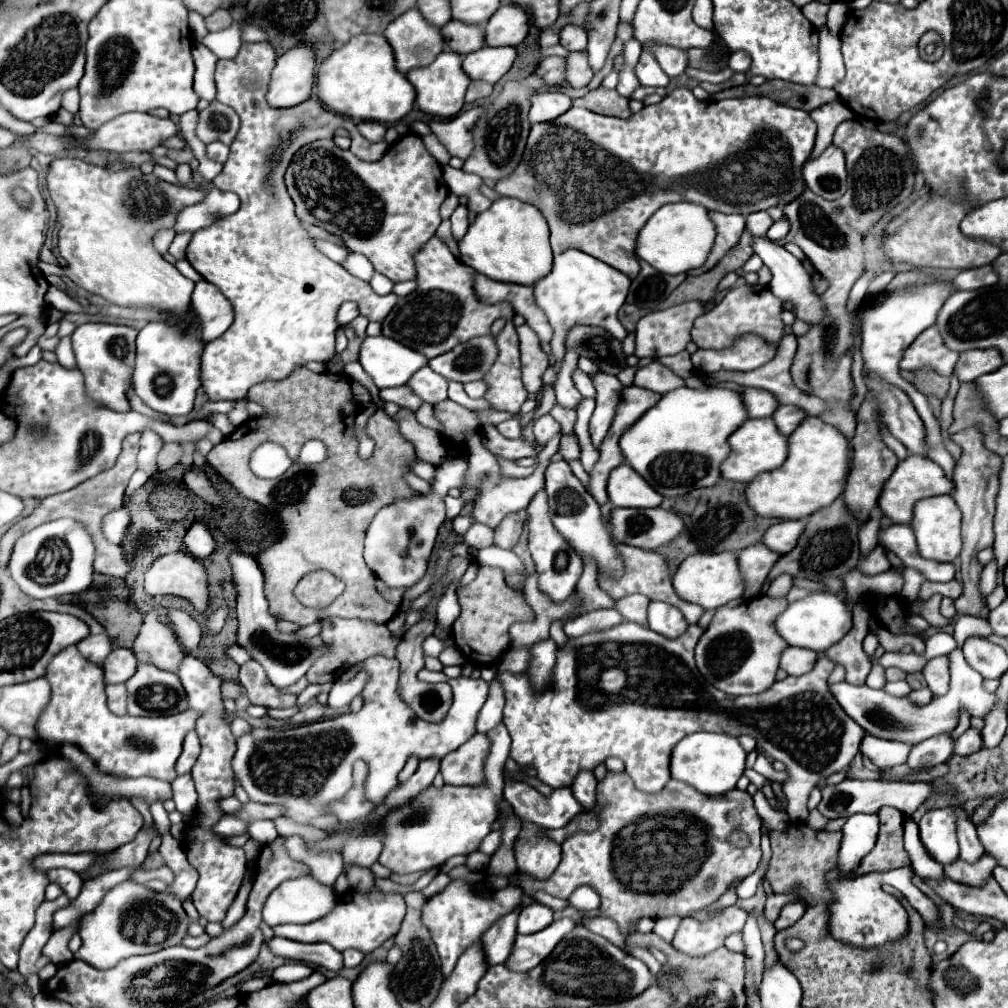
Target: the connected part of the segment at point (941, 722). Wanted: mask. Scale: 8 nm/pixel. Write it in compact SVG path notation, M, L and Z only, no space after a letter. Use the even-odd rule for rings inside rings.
M956 649L952 653L956 653L956 659L950 661L950 675L952 675L950 689L944 697L934 697L928 705L914 705L908 697L892 697L886 691L876 691L866 685L858 687L858 685L850 685L850 683L836 683L830 687L830 691L834 693L840 707L866 733L880 737L880 739L916 745L916 743L922 743L924 739L930 739L930 737L936 737L942 733L950 733L952 729L956 729L962 709L970 715L970 719L984 719L996 703L996 697L988 695L988 691L984 689L984 679L978 675L978 671L974 671L966 663L962 649Z

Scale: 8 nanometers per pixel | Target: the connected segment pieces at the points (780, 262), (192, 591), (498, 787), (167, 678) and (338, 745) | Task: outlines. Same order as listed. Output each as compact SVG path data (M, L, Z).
M754 237L754 251L756 255L764 261L764 265L772 271L772 281L770 281L770 291L780 299L780 301L786 301L792 305L792 311L794 315L804 321L804 323L810 323L810 325L818 325L820 319L826 315L824 311L824 303L820 303L820 295L814 291L814 285L812 285L812 279L810 275L804 271L802 263L790 255L784 247L778 247L774 243L770 243L766 237Z
M176 551L162 555L154 561L152 569L144 575L144 579L156 579L160 587L156 587L156 595L179 596L189 600L199 613L208 608L208 575L202 561L194 559L188 551Z
M500 723L492 731L486 733L490 737L490 753L486 757L484 769L486 769L486 781L480 787L456 787L456 785L444 785L444 787L426 787L420 791L420 795L414 797L412 803L404 807L390 809L376 825L376 821L358 823L344 831L334 831L332 837L318 841L318 843L306 843L312 851L330 851L340 853L344 847L344 841L352 833L362 831L382 831L384 833L384 849L380 853L380 863L388 867L392 873L412 873L412 871L426 871L432 867L444 865L454 855L468 855L478 849L482 839L490 833L490 825L498 817L498 803L502 801L502 787L504 787L504 763L510 753L510 735L506 727Z
M138 665L132 679L126 681L126 687L130 715L174 715L188 709L178 675L154 665Z
M370 657L364 661L364 669L370 671L370 681L360 693L364 707L358 713L346 713L310 725L282 729L252 727L248 733L238 737L232 769L236 777L242 777L242 787L250 801L284 803L288 807L288 817L298 823L310 823L312 817L322 815L322 807L326 803L340 799L352 787L352 765L356 759L366 761L370 767L366 779L366 797L386 799L388 793L400 785L398 773L410 755L416 755L418 759L442 759L476 733L476 719L488 697L488 683L484 679L450 679L444 673L422 669L418 675L420 681L446 681L454 693L454 705L450 707L444 721L428 723L418 719L416 713L408 709L398 697L396 659Z

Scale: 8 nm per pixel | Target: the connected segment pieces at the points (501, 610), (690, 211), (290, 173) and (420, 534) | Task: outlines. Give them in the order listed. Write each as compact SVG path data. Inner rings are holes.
M478 565L476 578L456 594L461 611L452 625L452 635L456 647L472 665L494 665L508 649L508 627L534 619L528 603L506 585L504 573L498 567Z
M680 201L660 207L638 233L636 255L656 267L660 273L678 275L702 267L716 237L716 227L706 207L690 201Z
M408 133L394 141L384 157L374 163L358 159L352 151L336 147L330 139L320 139L304 145L294 155L286 171L286 187L292 201L296 203L296 215L302 221L310 221L342 237L350 251L366 255L374 269L394 283L410 281L416 277L412 255L436 233L442 221L438 209L432 205L428 207L428 203L442 203L448 197L448 187L442 179L442 165L426 151L422 137L416 133Z
M450 459L436 467L436 483L434 493L430 495L418 495L412 499L398 501L392 507L384 507L372 521L368 533L366 533L366 547L364 547L364 559L368 567L388 585L388 587L400 587L410 589L416 585L428 569L428 559L434 547L434 539L438 535L438 527L444 523L444 503L442 497L452 489L466 487L466 469L468 463L462 459Z

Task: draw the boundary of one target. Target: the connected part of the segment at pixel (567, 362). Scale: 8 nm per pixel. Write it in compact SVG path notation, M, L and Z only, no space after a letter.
M568 351L566 357L564 357L564 365L560 369L560 375L554 383L554 395L556 395L556 401L562 405L562 407L568 407L568 409L578 409L580 401L584 399L580 395L580 391L574 387L572 383L572 371L576 367L576 361L578 361L578 355Z

